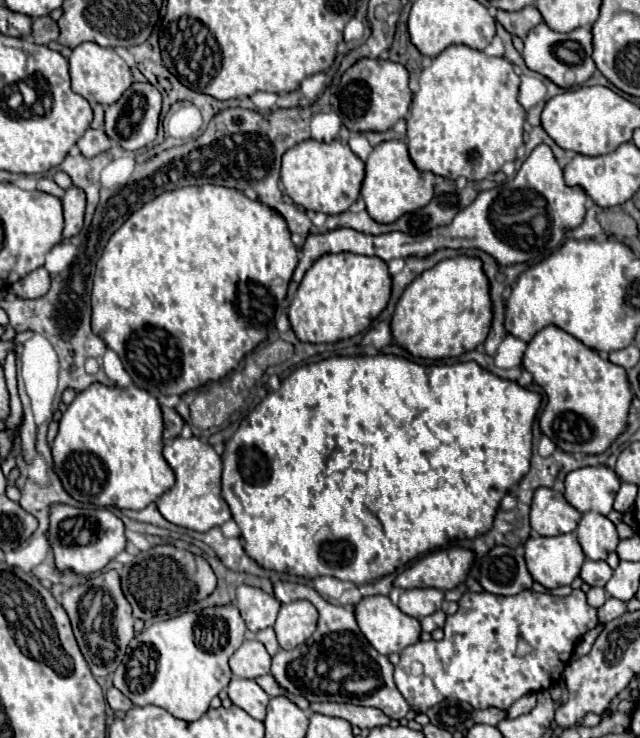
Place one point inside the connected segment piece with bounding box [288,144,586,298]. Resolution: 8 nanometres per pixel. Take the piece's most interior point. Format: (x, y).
(525, 219)

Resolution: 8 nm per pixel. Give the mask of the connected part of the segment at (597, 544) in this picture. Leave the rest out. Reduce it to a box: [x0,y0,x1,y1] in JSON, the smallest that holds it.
[576,512,620,560]

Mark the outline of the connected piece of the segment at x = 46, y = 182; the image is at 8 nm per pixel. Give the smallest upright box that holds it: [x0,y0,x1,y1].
[38,178,64,198]

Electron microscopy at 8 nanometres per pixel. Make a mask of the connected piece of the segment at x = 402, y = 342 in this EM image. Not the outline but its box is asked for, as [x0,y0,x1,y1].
[390,256,492,360]

